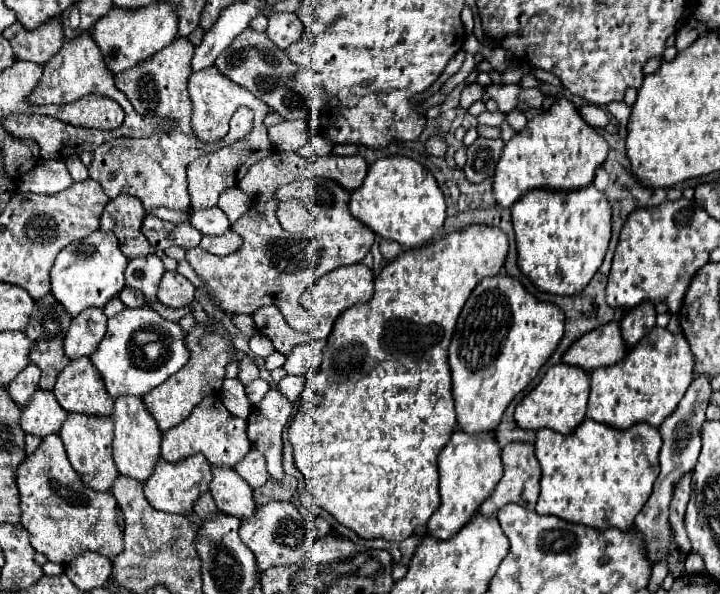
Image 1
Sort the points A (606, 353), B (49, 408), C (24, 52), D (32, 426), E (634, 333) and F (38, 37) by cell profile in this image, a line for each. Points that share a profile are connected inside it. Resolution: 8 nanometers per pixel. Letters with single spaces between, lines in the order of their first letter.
A
B D
C F
E

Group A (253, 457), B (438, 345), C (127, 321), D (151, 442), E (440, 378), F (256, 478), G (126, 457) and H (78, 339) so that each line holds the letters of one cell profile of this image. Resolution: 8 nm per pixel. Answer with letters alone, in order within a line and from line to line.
A F
B E
C
D G
H

